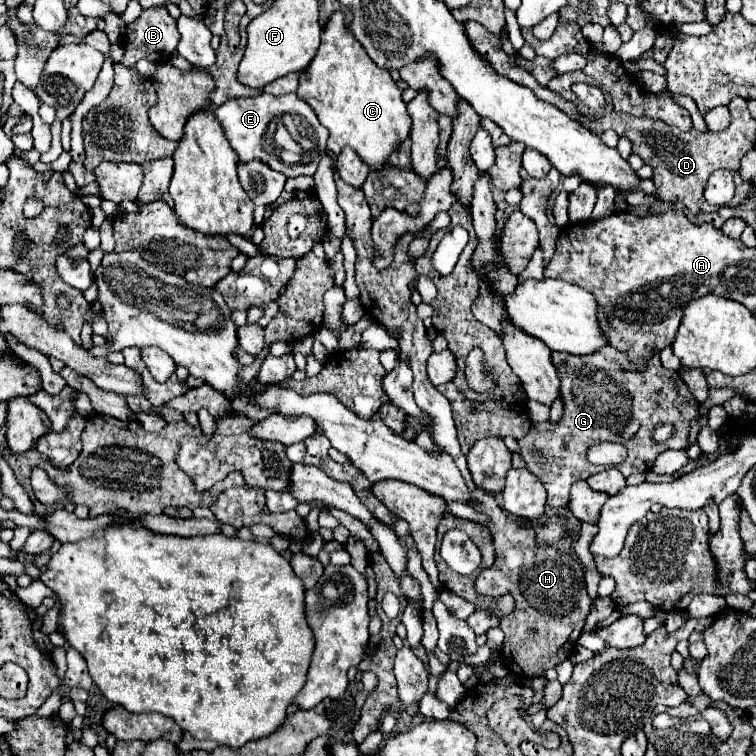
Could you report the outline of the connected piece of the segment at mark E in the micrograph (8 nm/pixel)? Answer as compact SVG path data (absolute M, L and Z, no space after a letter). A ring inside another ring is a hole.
M261 93L253 99L251 97L249 99L229 99L225 105L215 109L215 115L221 121L233 151L237 153L239 161L243 161L243 163L259 159L263 163L269 163L269 167L273 171L279 171L285 177L299 177L299 175L313 177L321 157L325 155L327 129L319 123L313 109L305 101L301 101L295 93L281 95L281 97ZM283 115L293 117L295 131L285 127ZM281 129L287 131L285 139L277 137L277 135L281 135Z

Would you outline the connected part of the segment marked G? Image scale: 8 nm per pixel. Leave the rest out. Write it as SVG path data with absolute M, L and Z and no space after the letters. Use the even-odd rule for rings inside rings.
M607 345L607 347L603 347L603 349L599 349L599 351L595 351L595 353L591 353L591 355L583 355L583 357L575 357L575 355L567 355L567 353L559 353L559 351L555 351L553 353L553 365L555 365L555 369L557 369L557 373L559 373L559 379L561 379L561 399L563 399L563 419L559 421L559 427L555 427L555 425L551 425L551 423L533 423L531 425L531 431L529 431L529 435L525 435L523 439L519 439L519 447L521 447L521 455L525 457L525 459L531 459L531 455L533 455L533 451L539 451L541 455L545 455L545 461L541 463L541 465L527 465L527 469L531 469L539 479L541 479L541 483L545 485L545 491L547 491L547 501L549 501L549 505L551 507L567 507L567 501L569 501L569 491L571 491L571 485L575 483L575 481L585 481L587 477L591 477L595 471L597 471L597 467L595 465L591 465L589 461L587 461L587 449L589 447L593 447L595 443L603 443L603 441L617 441L617 437L611 433L613 429L621 429L621 427L625 427L629 421L639 421L641 423L641 429L637 431L637 435L633 437L633 439L629 439L629 441L623 441L623 443L627 443L627 459L617 467L625 477L629 477L631 473L645 473L645 471L649 471L651 469L651 465L653 465L653 461L657 459L657 455L661 455L663 451L667 451L667 449L683 449L683 447L687 447L687 439L689 439L689 423L691 423L691 419L695 419L697 417L697 413L699 413L699 403L695 401L695 397L691 395L691 391L687 389L687 385L685 385L685 381L681 379L681 375L677 373L677 371L669 371L669 369L663 369L661 367L661 361L659 361L659 355L653 355L651 359L649 359L649 365L647 365L647 369L645 371L635 371L635 369L631 369L631 365L629 365L629 361L627 361L627 357L623 355L623 353L619 353L617 349L613 349L611 345ZM659 423L671 423L673 427L675 427L675 433L673 433L673 437L671 439L667 439L665 443L653 443L653 439L651 439L651 433L653 433L653 429L655 429L655 425L659 425Z

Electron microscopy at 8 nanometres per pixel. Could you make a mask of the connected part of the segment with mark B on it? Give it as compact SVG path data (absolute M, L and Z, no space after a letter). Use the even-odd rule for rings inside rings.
M151 7L125 27L123 43L125 52L120 63L124 66L133 67L141 58L161 64L177 47L179 31L165 7Z

